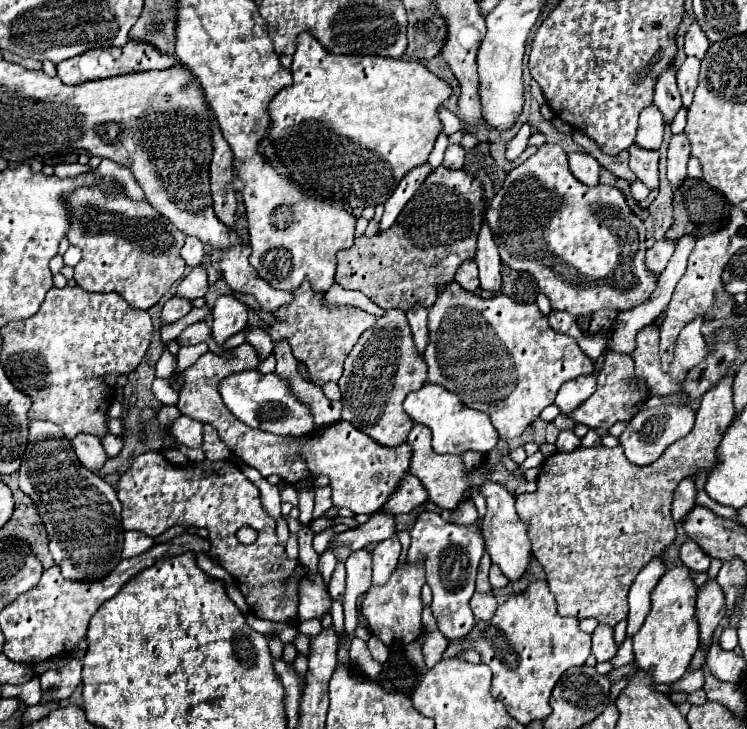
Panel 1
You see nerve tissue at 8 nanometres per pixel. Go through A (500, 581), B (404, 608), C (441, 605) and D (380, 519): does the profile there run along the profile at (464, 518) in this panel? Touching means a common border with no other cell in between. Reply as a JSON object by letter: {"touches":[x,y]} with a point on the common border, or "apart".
{"A":"apart","B":"apart","C":{"touches":[458,525]},"D":"apart"}

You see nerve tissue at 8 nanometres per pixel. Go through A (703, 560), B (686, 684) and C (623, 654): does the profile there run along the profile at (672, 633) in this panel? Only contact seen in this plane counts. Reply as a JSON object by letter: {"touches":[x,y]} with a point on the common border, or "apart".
{"A":{"touches":[687,568]},"B":{"touches":[679,678]},"C":{"touches":[632,649]}}

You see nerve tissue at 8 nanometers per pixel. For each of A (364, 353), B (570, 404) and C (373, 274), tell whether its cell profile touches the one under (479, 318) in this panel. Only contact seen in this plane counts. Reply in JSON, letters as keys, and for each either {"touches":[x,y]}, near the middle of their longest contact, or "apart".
{"A":{"touches":[427,368]},"B":{"touches":[568,381]},"C":{"touches":[439,292]}}

